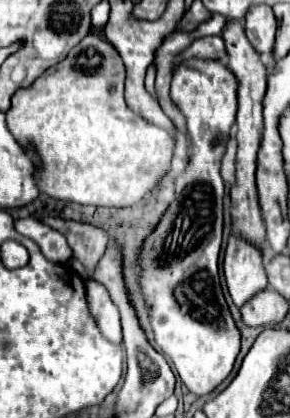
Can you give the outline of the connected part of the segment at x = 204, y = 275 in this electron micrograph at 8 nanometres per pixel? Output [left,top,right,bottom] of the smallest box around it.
[141,58,241,398]

